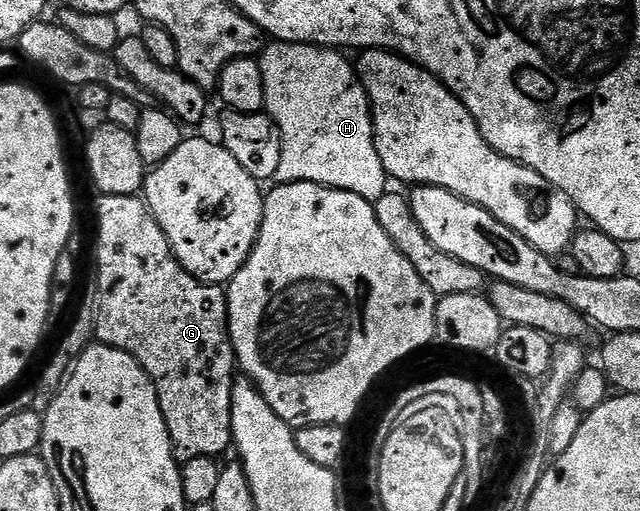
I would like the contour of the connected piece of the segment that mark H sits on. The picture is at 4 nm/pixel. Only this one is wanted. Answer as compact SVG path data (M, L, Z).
M272 42L265 47L259 57L260 69L262 70L262 82L266 86L265 109L272 120L278 126L282 138L282 162L278 162L278 174L275 178L276 184L293 184L294 182L314 182L327 188L346 190L350 194L358 194L358 198L366 198L375 202L382 198L390 188L390 177L382 166L382 158L378 158L376 149L376 135L372 132L372 107L368 104L366 90L360 84L353 61L347 60L345 53L331 48L318 48L314 44L285 44L283 42Z

